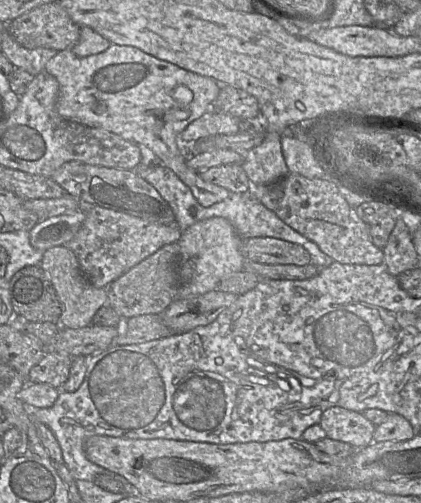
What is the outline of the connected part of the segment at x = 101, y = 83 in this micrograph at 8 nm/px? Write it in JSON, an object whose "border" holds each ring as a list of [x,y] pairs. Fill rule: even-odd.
{"border":[[[111,44],[99,54],[79,58],[72,50],[59,51],[44,69],[59,83],[57,111],[63,118],[116,134],[146,147],[157,161],[171,169],[191,190],[197,201],[209,207],[223,201],[230,191],[204,181],[187,165],[180,133],[211,109],[222,85],[212,78],[184,70],[142,50]]]}

